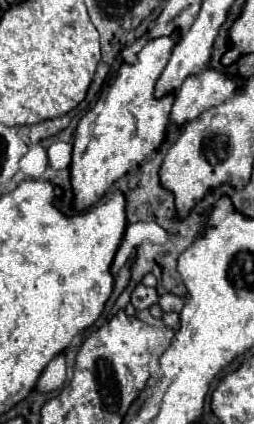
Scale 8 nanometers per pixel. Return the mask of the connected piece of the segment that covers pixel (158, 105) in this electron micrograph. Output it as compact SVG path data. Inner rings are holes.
M176 35L148 41L148 45L138 55L138 63L124 63L116 79L102 89L94 109L80 119L72 143L70 163L74 211L84 211L96 205L122 175L126 175L134 165L140 165L164 141L174 97L166 95L162 99L154 99L154 85L164 71L174 45Z

